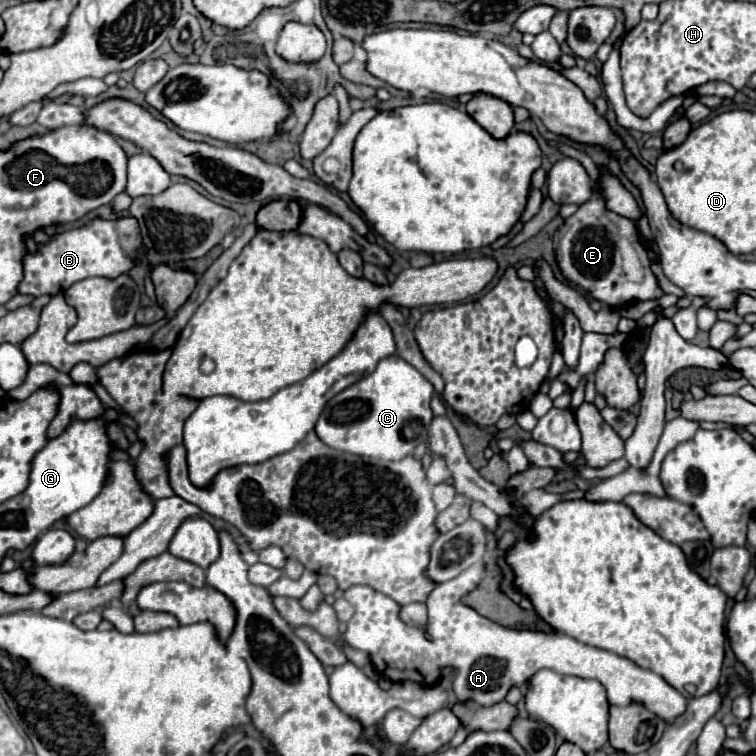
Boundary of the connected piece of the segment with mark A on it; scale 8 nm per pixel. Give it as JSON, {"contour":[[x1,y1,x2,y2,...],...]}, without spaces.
{"contour":[[476,563,456,579,436,585,426,599,428,621,424,629,404,625,399,618,401,606,389,597,382,598,372,587,350,587,344,593,344,599,354,605,356,613,348,621,348,629,336,639,336,645,366,651,372,657,376,671,394,683,408,679,422,685,432,685,442,679,444,667,452,667,456,671,452,689,460,703,492,707,504,701,512,687,522,687,526,681,530,681,536,671,552,669,562,675,596,679,606,687,610,705,630,705,636,701,646,705,666,723,674,721,686,711,686,697,682,693,672,689,658,673,642,669,630,659,584,645,560,633,514,631,466,607,460,597,478,585,482,573,484,565]]}

